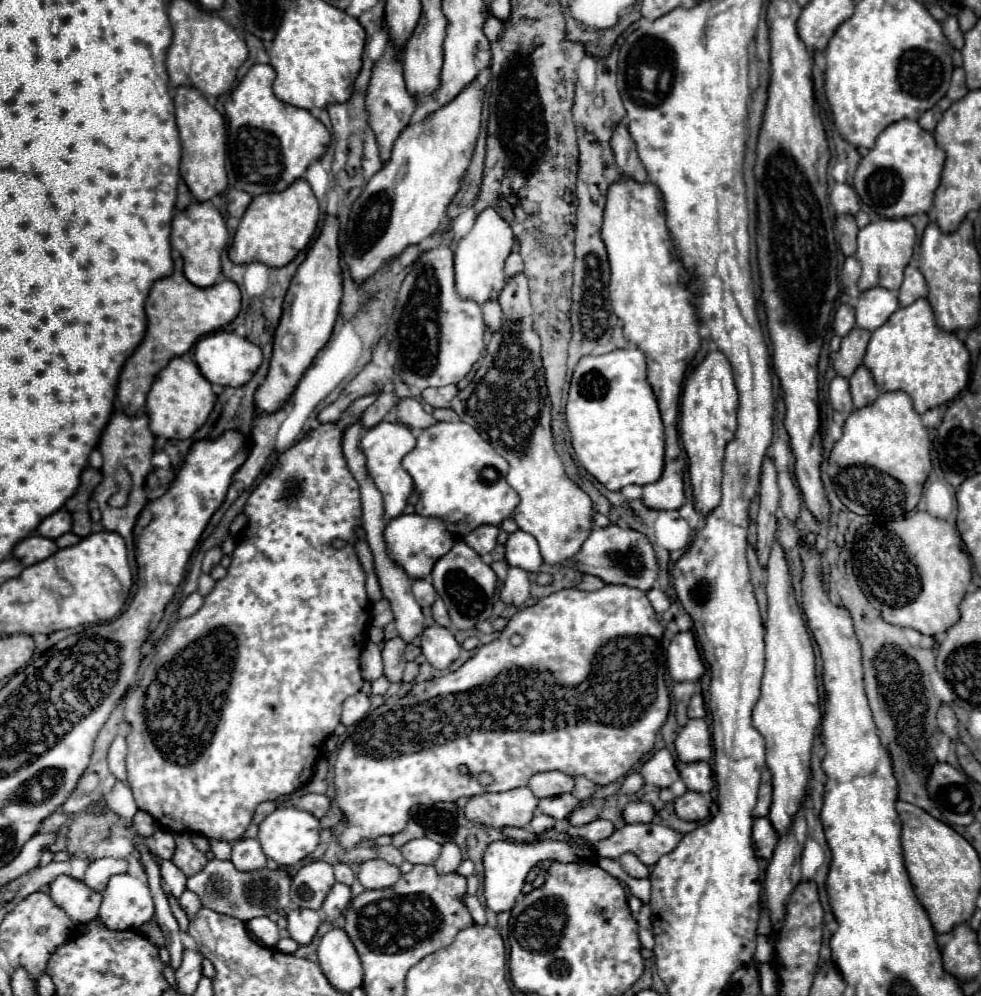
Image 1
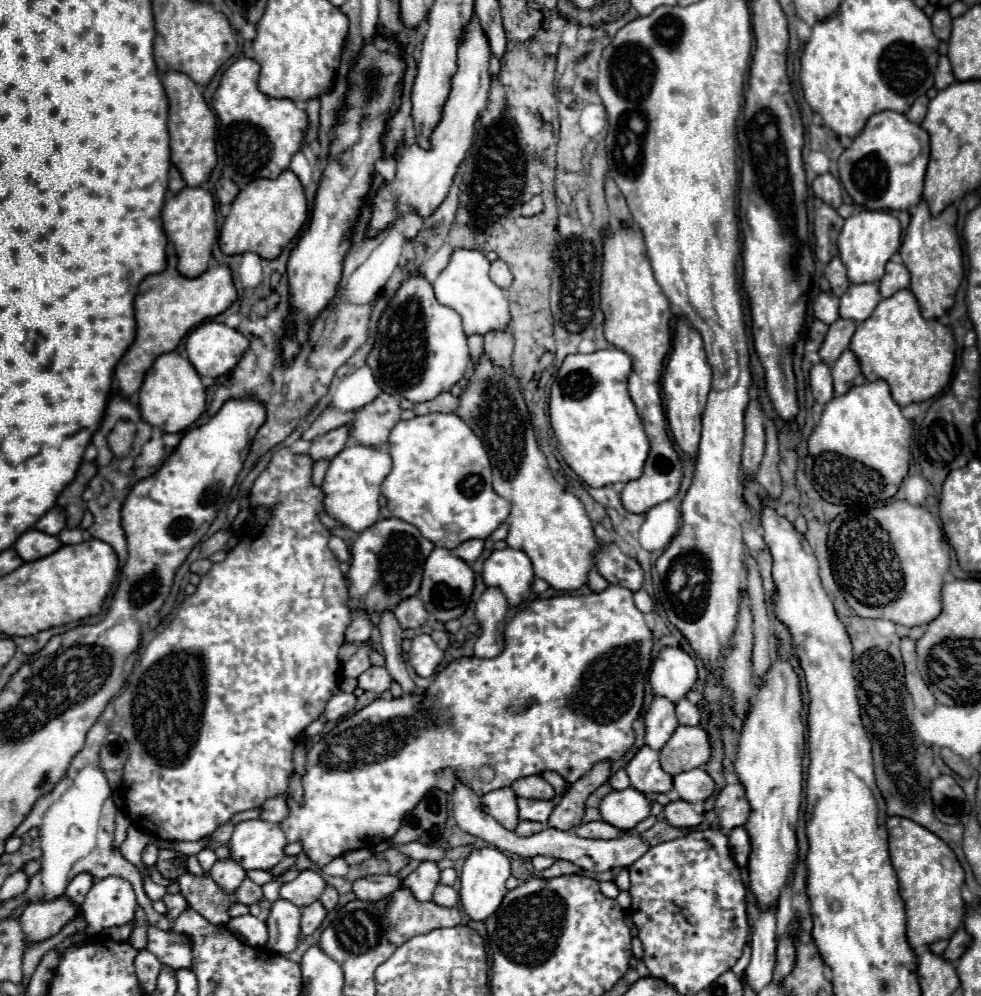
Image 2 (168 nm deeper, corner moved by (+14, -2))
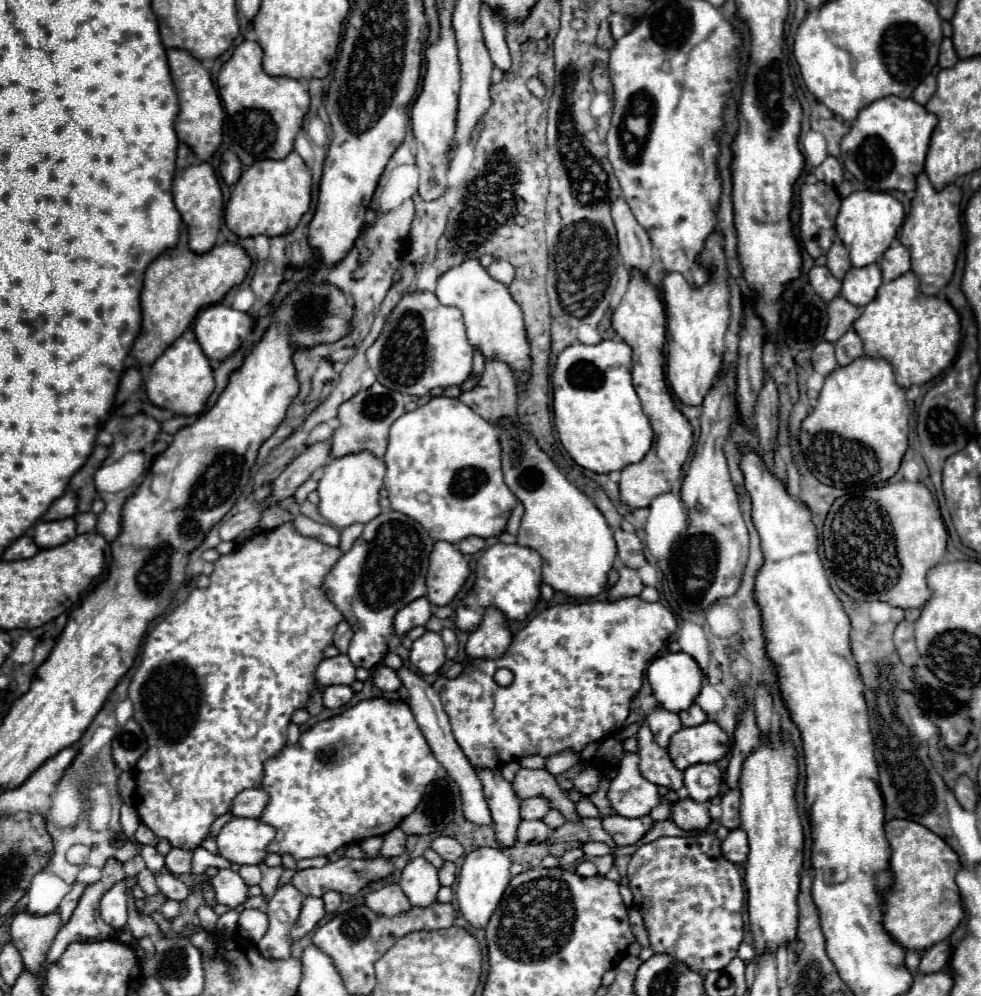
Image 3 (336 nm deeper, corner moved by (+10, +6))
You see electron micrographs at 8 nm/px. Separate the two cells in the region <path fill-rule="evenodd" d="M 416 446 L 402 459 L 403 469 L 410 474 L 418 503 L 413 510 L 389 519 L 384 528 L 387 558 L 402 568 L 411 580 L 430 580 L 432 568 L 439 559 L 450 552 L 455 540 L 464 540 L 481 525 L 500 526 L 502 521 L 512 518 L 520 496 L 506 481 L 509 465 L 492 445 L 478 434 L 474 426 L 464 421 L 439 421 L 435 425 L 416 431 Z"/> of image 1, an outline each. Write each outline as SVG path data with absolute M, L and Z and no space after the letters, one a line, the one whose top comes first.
M460 420L439 421L416 431L416 434L416 446L402 459L403 469L410 474L414 492L418 495L418 503L413 507L416 514L442 521L451 536L455 536L455 540L464 540L466 535L481 525L500 526L502 521L512 518L520 503L520 496L506 481L508 462L478 434L474 426Z
M414 510L410 513L411 515L406 512L395 519L387 520L383 533L387 558L398 565L398 568L402 568L411 580L430 580L434 564L450 552L455 543L455 536L451 536L442 521L435 517L424 517L416 514Z

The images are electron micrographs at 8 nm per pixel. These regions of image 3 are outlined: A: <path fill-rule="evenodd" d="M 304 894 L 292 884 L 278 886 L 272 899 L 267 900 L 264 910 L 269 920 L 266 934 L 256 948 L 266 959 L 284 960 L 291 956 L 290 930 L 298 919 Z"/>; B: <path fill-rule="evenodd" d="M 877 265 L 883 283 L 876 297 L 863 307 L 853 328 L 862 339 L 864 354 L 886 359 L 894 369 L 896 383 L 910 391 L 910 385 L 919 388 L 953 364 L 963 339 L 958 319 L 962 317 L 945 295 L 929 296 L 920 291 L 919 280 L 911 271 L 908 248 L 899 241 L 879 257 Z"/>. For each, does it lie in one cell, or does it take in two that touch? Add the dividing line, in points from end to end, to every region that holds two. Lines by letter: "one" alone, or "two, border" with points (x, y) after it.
A: one
B: two, border (910, 270), (896, 278), (883, 282)

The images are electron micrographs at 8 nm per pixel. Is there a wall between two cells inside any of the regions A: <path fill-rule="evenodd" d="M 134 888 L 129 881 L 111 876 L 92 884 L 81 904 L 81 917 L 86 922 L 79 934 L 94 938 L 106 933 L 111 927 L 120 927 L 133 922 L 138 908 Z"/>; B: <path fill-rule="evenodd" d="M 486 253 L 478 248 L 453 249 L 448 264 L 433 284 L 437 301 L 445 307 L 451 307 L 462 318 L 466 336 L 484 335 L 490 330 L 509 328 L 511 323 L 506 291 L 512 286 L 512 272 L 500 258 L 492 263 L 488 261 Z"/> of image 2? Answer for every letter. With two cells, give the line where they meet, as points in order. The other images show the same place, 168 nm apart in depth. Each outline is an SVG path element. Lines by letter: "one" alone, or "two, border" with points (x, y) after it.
A: one
B: two, border (491, 263), (488, 270), (489, 278), (505, 291)

